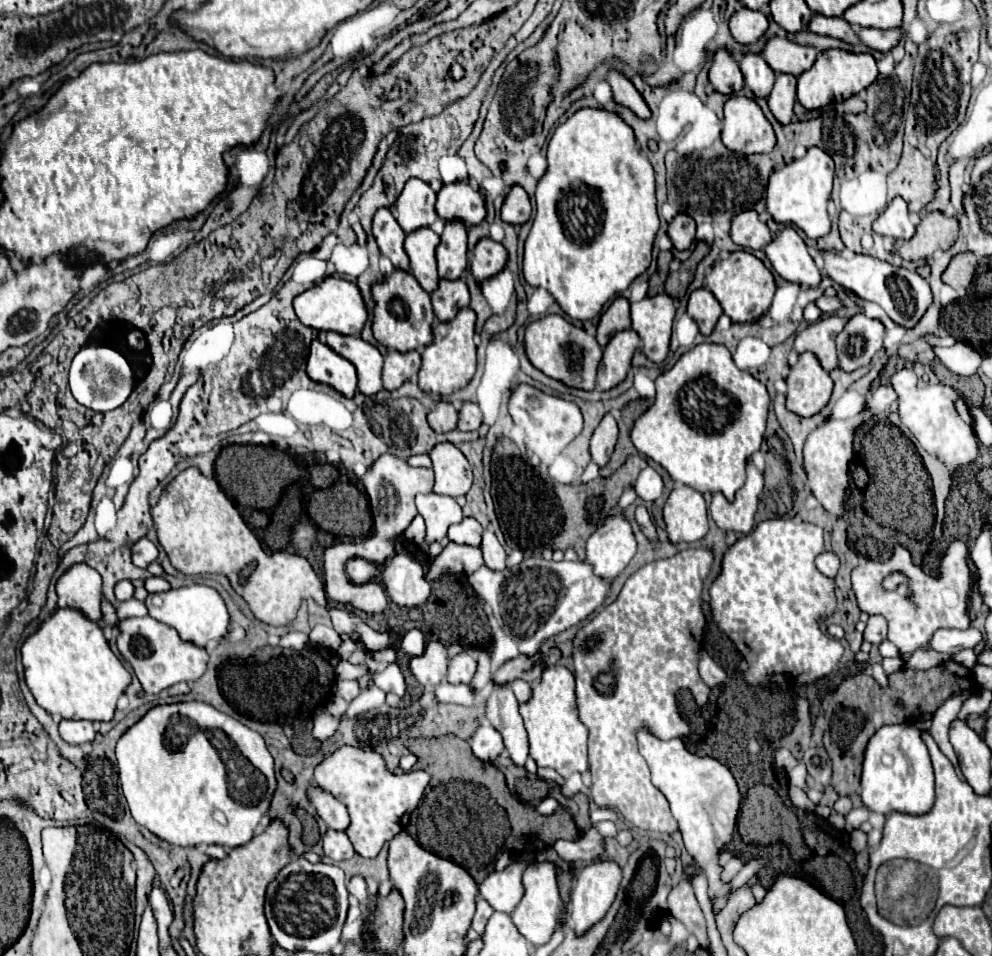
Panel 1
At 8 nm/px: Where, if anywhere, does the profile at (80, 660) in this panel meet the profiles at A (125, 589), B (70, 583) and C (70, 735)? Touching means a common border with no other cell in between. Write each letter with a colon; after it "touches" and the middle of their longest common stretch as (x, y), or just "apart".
A: apart
B: touches (81, 611)
C: touches (77, 719)

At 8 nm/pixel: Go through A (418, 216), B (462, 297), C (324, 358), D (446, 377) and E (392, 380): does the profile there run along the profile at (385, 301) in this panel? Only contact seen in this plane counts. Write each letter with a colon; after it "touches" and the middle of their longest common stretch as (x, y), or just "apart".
A: apart
B: touches (432, 307)
C: apart
D: touches (431, 335)
E: touches (404, 351)

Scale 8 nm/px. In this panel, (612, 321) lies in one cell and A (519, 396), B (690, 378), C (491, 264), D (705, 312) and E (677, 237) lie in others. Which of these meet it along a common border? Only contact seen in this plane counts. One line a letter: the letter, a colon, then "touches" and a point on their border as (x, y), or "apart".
A: apart
B: apart
C: apart
D: apart
E: apart

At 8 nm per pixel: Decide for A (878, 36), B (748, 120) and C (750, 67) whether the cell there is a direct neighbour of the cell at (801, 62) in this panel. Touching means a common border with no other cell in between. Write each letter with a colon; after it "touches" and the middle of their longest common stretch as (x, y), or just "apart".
A: apart
B: apart
C: touches (767, 63)

